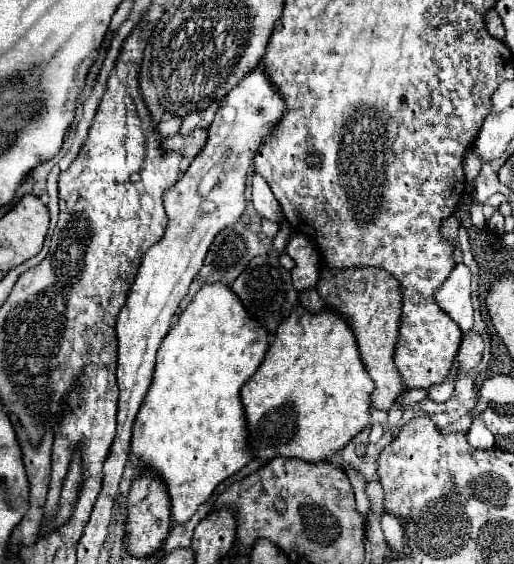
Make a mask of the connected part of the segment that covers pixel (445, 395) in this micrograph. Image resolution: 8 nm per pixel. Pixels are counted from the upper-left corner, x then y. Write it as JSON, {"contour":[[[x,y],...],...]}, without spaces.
{"contour":[[[457,356],[453,360],[453,365],[447,375],[447,379],[444,379],[437,385],[432,385],[431,389],[427,390],[427,397],[435,403],[445,403],[451,395],[453,395],[456,378]]]}

